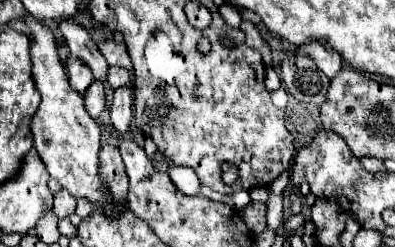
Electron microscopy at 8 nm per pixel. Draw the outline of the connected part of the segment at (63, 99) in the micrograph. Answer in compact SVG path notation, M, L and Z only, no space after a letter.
M24 16L24 22L30 26L34 38L30 46L32 54L32 74L42 94L42 102L32 118L32 134L34 134L34 148L44 162L50 176L58 178L60 186L66 188L74 198L88 198L96 210L108 214L110 218L120 216L124 210L122 206L114 204L106 196L106 184L102 184L98 176L98 152L100 152L100 126L96 124L90 114L84 110L82 94L72 90L68 82L68 74L58 58L58 48L54 42L54 34L48 26L38 22L36 18Z

